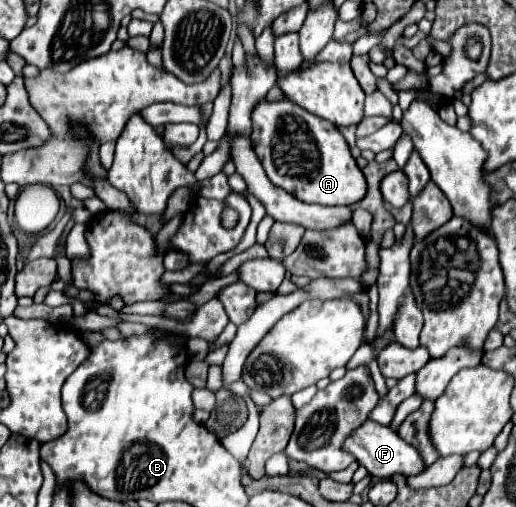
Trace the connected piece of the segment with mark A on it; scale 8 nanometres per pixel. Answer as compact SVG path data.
M261 101L253 113L253 149L273 185L285 189L299 201L315 205L353 205L367 195L367 181L357 167L347 141L335 125L319 119L293 101Z

